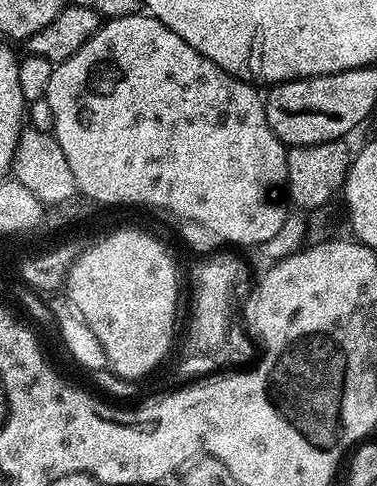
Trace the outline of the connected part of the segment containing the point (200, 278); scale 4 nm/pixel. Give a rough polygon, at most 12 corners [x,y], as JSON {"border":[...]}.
{"border":[[228,250],[190,268],[190,312],[178,370],[251,361],[251,339],[230,341],[245,264]]}

